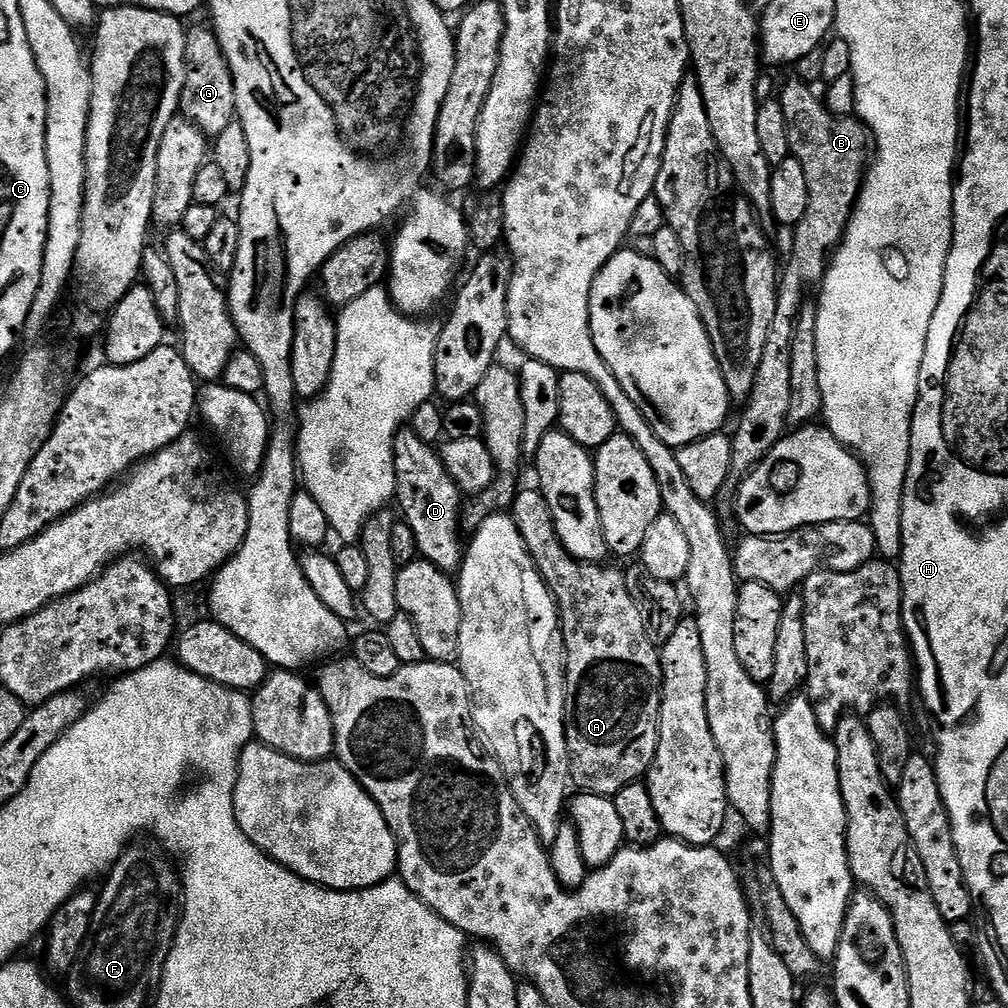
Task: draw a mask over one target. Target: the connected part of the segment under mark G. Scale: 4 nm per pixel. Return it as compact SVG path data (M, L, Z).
M207 23L189 27L186 38L186 78L180 95L180 112L183 119L197 124L209 138L226 130L236 119L236 91L228 59L222 54L216 32Z

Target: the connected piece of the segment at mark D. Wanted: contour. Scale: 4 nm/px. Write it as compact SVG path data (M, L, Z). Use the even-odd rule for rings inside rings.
M410 430L396 433L394 444L394 466L396 467L395 503L404 511L403 523L410 526L416 539L416 551L442 571L452 574L464 561L465 541L460 541L462 528L462 493L454 478L447 472L433 445L422 442Z

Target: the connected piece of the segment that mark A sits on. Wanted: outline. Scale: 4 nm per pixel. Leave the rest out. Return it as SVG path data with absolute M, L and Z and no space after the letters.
M535 487L517 491L510 515L516 521L546 586L560 610L564 630L566 675L564 678L564 714L568 739L570 780L580 792L615 798L627 784L647 777L656 757L660 737L660 703L662 702L662 666L657 645L653 644L644 625L640 607L626 586L626 575L603 563L587 564L574 558L562 546L550 506Z

